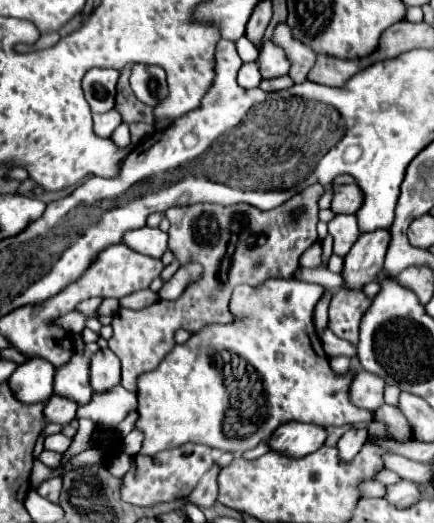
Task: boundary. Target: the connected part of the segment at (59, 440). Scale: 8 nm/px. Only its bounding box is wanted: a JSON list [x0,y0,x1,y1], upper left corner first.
[45,434,71,452]

